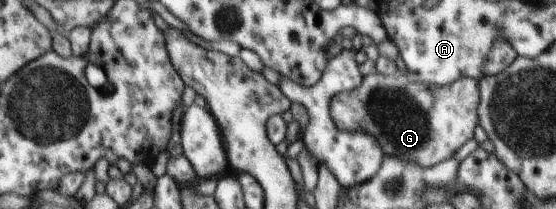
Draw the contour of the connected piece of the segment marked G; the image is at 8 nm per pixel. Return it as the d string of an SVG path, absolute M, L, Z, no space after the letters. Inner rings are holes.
M374 72L358 88L333 97L330 112L337 129L367 132L383 147L385 156L408 160L423 171L453 158L469 139L479 138L479 100L478 81L471 78L459 78L435 95L407 75Z

